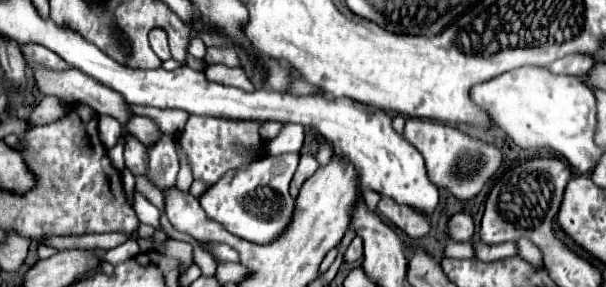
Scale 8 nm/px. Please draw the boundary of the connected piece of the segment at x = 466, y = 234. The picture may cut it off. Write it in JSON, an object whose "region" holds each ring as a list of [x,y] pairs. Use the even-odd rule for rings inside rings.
{"region":[[[455,213],[449,219],[449,237],[453,241],[471,241],[473,237],[473,217],[467,213]]]}

